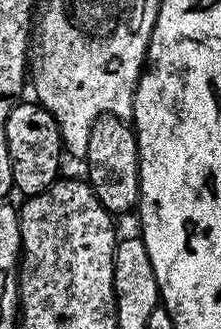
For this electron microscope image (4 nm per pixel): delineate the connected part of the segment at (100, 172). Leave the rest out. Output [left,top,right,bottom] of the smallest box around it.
[84,114,140,216]

